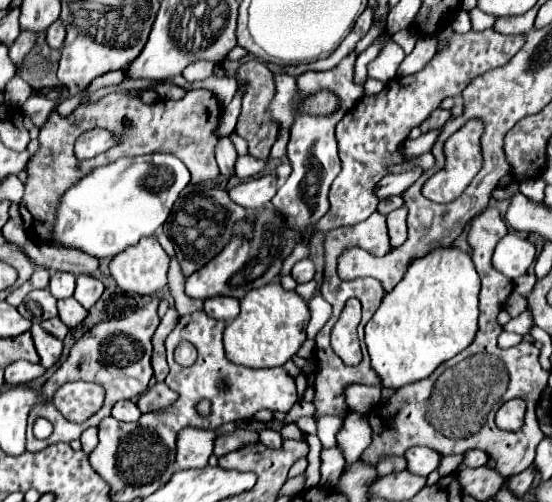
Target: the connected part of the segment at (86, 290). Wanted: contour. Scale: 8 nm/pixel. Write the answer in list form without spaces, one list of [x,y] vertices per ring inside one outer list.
[[[80,275],[76,277],[76,291],[74,291],[74,299],[84,307],[90,309],[102,295],[104,285],[102,281],[98,281],[92,275]]]

